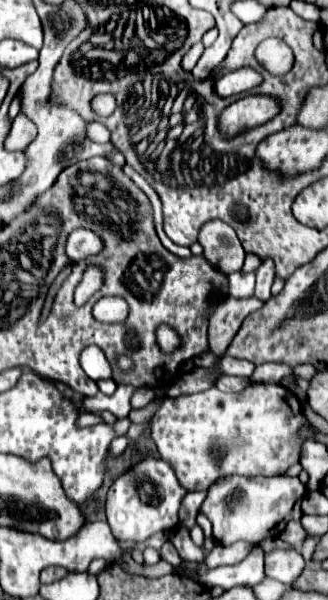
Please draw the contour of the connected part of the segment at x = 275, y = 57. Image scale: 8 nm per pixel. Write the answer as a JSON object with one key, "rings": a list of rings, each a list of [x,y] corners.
{"rings":[[[279,38],[263,40],[255,50],[257,62],[271,74],[287,74],[293,66],[293,54]]]}

